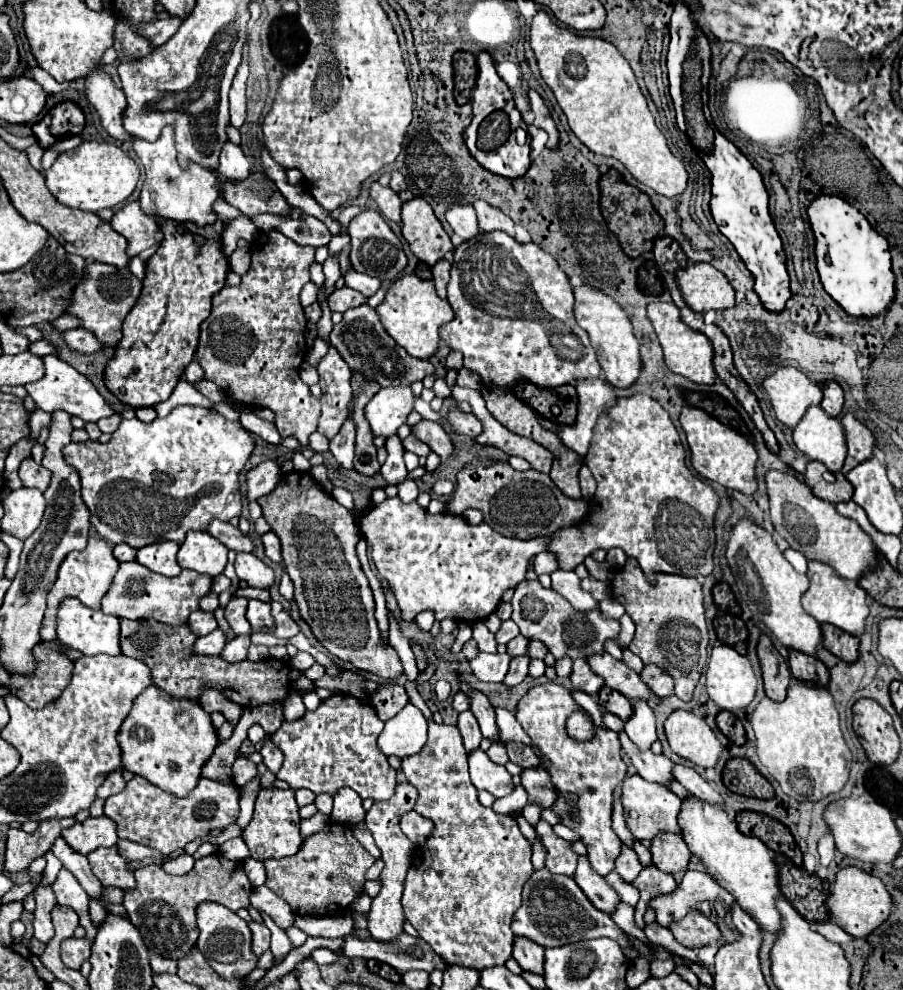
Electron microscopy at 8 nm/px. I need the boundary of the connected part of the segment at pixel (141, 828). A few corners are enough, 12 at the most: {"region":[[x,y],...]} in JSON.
{"region":[[135,775],[105,801],[119,839],[171,855],[235,823],[239,793],[175,797]]}

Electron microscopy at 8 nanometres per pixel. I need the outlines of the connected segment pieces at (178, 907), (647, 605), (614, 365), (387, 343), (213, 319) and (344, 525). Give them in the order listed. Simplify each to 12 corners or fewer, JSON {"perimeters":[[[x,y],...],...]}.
{"perimeters":[[[219,853],[181,877],[137,869],[129,919],[149,951],[185,957],[199,937],[195,909],[237,911],[253,889]],[[635,559],[611,593],[633,617],[629,649],[691,701],[707,665],[701,583]],[[589,285],[575,319],[589,333],[605,379],[631,387],[641,373],[627,313]],[[367,303],[343,313],[331,345],[381,387],[435,373],[397,345]],[[279,231],[213,297],[197,363],[307,447],[299,291],[315,247]],[[311,473],[259,503],[299,615],[333,657],[395,681],[355,517]]]}

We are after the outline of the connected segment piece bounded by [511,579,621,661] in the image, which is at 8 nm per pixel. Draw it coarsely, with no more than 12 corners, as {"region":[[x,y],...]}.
{"region":[[537,579],[513,595],[513,621],[557,659],[587,659],[621,623],[577,611]]}

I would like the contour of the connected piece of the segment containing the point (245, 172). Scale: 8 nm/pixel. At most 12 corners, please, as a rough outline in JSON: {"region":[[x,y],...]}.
{"region":[[225,143],[217,177],[243,181],[249,177],[249,161],[241,147]]}

